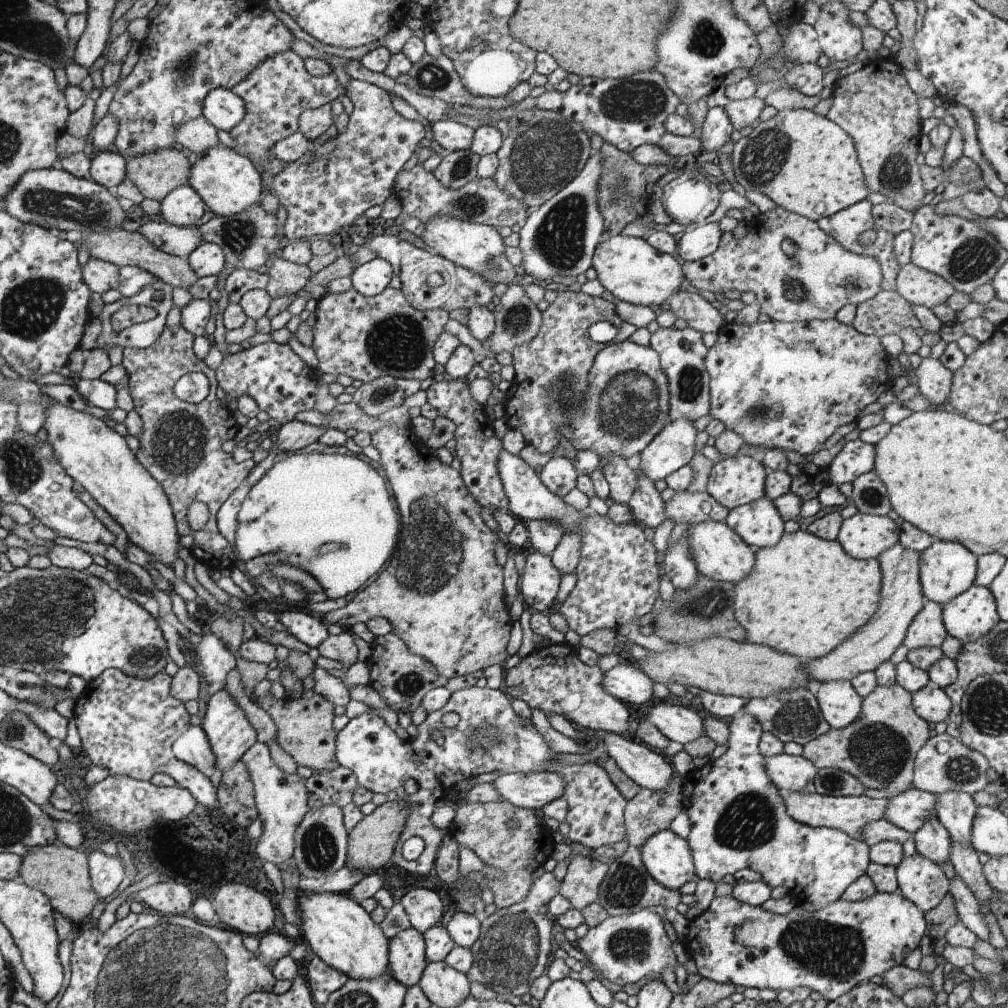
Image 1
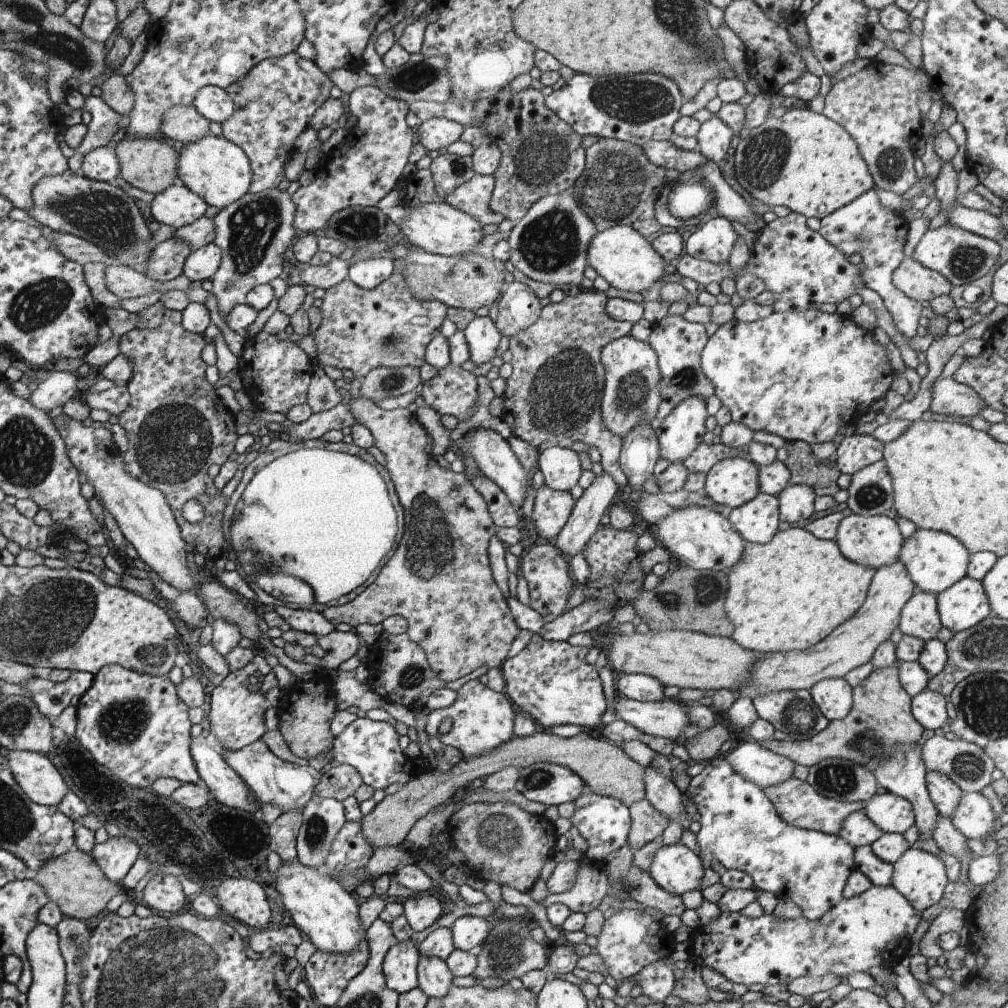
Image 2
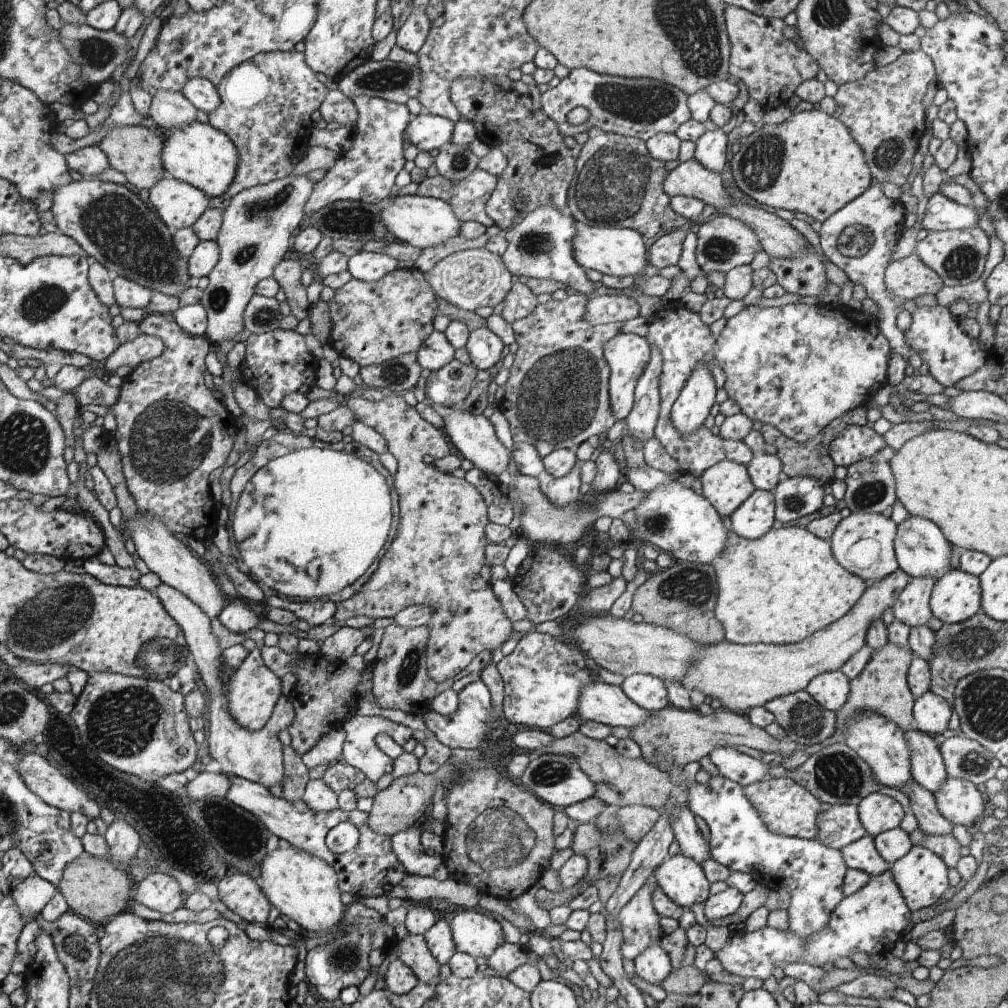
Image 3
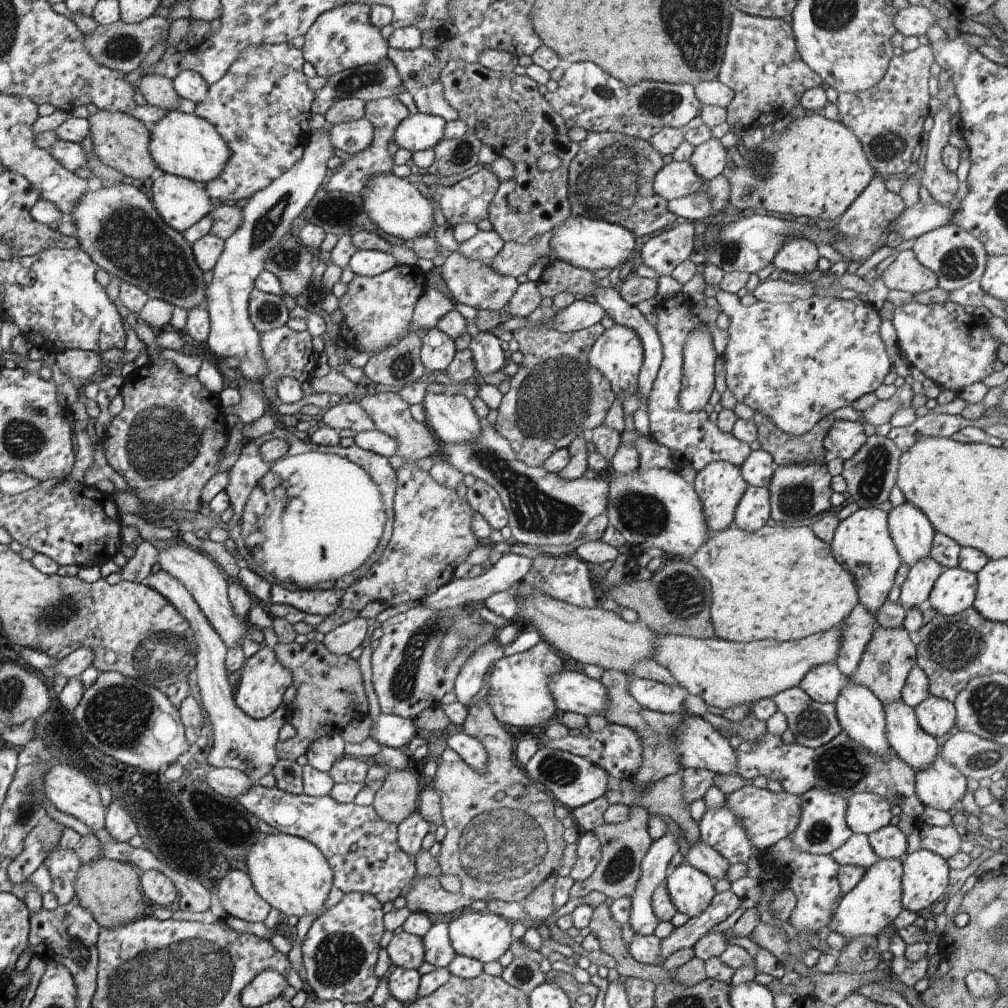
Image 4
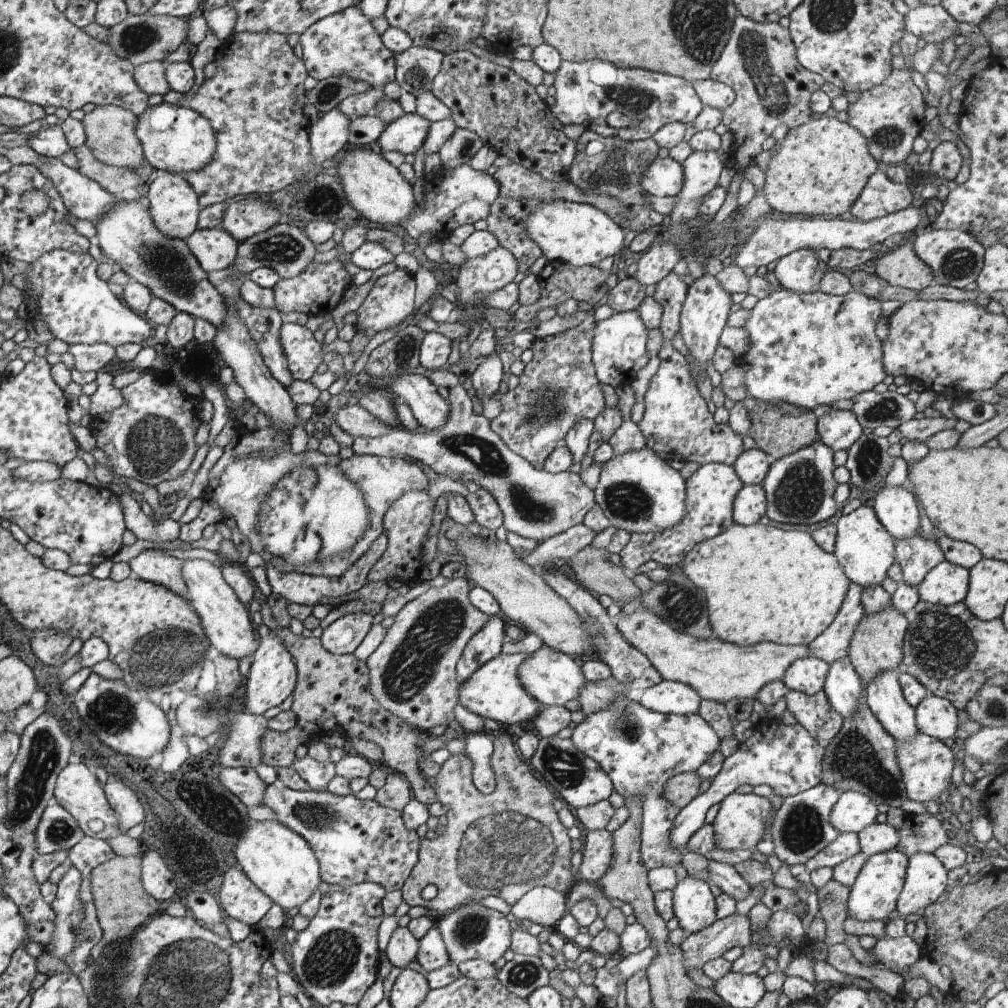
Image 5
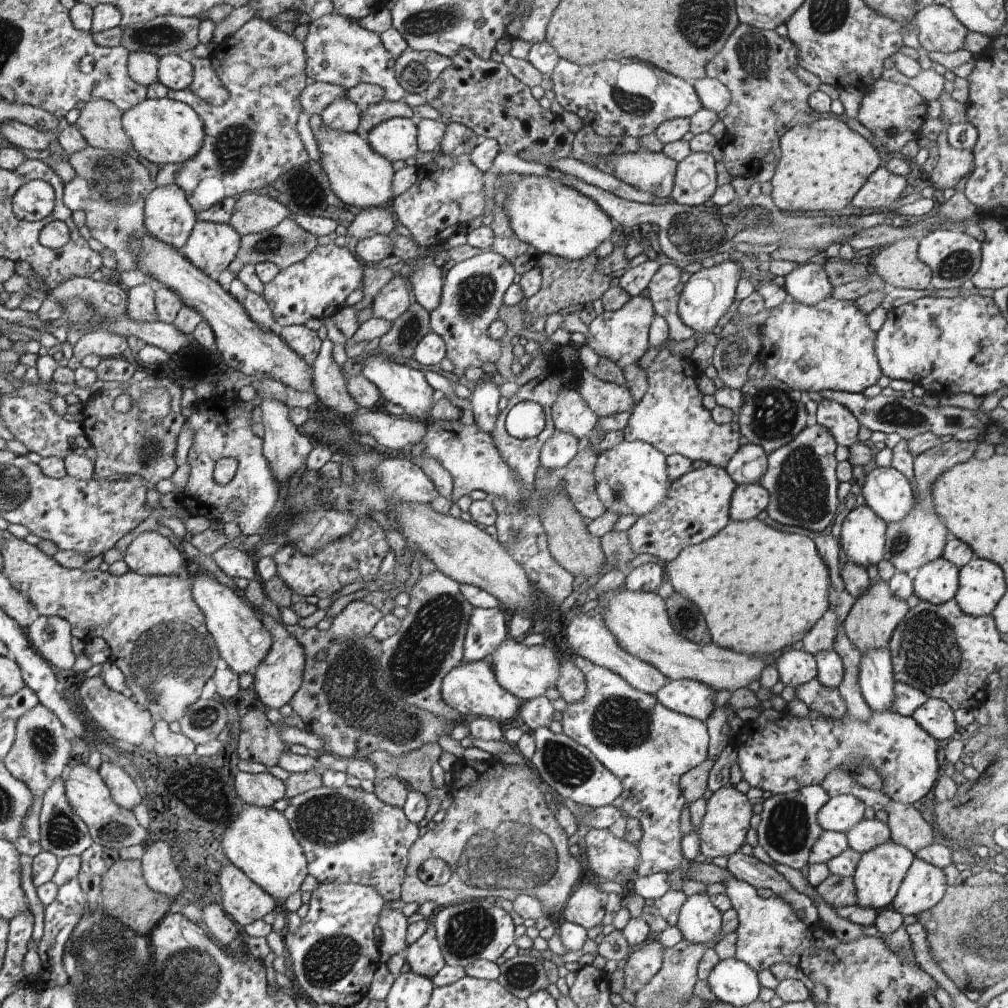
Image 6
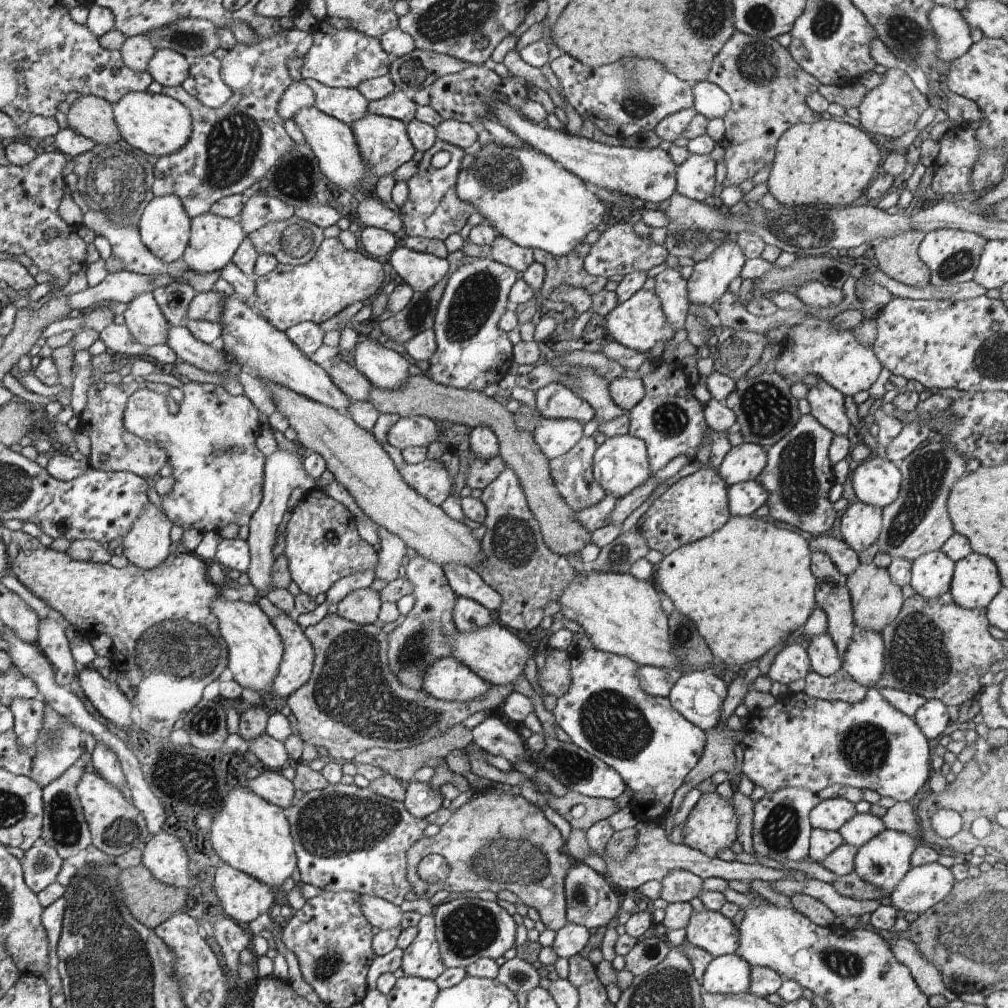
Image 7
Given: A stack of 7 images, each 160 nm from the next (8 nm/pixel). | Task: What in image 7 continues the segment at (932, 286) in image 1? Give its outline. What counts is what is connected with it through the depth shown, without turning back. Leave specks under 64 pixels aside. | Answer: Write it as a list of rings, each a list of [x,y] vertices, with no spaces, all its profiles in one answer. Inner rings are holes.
[[[910,229],[876,241],[873,244],[874,256],[879,270],[902,284],[925,287],[931,279],[931,270],[917,253],[925,234],[923,230]]]

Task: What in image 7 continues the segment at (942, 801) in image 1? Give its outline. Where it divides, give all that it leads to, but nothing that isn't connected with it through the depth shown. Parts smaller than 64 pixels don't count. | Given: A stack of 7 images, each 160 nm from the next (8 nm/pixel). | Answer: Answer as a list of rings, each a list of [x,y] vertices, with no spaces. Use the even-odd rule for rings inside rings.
[[[853,626],[853,633],[843,654],[842,670],[856,682],[870,687],[878,684],[886,664],[886,650],[880,633]]]

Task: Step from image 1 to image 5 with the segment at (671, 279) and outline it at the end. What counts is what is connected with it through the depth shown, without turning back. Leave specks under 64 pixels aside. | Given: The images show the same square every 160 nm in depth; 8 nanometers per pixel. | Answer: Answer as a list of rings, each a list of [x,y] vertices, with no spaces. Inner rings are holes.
[[[558,198],[544,201],[529,214],[526,232],[549,261],[563,261],[576,267],[598,267],[605,258],[620,254],[630,239],[626,229],[595,206]]]

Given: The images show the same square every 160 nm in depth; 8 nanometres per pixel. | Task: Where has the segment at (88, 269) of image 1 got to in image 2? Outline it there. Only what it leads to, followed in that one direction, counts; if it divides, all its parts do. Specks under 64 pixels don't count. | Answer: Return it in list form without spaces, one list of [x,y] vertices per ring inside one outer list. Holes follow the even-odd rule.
[[[114,263],[106,268],[106,288],[118,299],[138,298],[150,292],[165,292],[178,289],[185,291],[192,286],[185,275],[178,276],[171,282],[158,282],[140,269],[126,264]]]

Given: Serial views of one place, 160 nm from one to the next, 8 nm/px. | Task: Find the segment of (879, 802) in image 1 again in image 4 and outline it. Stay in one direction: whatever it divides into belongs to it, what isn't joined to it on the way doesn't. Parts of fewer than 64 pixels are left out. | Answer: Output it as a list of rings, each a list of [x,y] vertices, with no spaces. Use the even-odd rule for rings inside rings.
[[[752,784],[732,792],[727,796],[727,800],[728,808],[740,818],[740,822],[742,822],[742,826],[744,826],[752,845],[763,850],[794,834],[802,814],[800,797],[785,791],[779,793],[770,792],[767,788],[756,788]]]

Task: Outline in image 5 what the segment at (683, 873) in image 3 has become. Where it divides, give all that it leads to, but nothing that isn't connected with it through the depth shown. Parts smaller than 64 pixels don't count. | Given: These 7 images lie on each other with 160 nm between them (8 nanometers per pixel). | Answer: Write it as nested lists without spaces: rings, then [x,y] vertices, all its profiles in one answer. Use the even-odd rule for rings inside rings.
[[[689,875],[678,882],[673,889],[673,912],[687,935],[714,924],[716,904],[711,883]]]

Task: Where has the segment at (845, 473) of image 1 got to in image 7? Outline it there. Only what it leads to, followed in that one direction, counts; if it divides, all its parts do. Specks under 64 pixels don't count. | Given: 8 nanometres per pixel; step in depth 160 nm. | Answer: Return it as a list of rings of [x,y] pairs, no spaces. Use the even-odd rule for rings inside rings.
[[[817,378],[816,386],[809,389],[807,400],[814,418],[835,435],[846,435],[850,421],[844,408],[845,396],[824,379]]]

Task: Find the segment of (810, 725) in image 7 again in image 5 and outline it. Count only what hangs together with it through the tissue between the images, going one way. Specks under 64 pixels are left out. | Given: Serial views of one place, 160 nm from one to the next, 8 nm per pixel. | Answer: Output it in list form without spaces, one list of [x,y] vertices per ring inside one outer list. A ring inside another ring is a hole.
[[[768,718],[756,723],[754,728],[751,738],[740,743],[735,754],[725,758],[720,773],[712,780],[710,789],[696,796],[688,806],[679,810],[670,832],[672,850],[685,853],[686,844],[692,834],[706,825],[708,810],[714,804],[722,803],[724,798],[734,793],[739,786],[749,784],[755,787],[766,784],[772,788],[776,796],[788,797],[821,784],[824,745],[816,742],[808,730],[798,723],[794,726],[786,726],[782,721]],[[923,733],[906,742],[896,741],[896,750],[907,799],[921,803],[939,801],[941,794],[952,784],[952,774],[958,758],[957,750]]]

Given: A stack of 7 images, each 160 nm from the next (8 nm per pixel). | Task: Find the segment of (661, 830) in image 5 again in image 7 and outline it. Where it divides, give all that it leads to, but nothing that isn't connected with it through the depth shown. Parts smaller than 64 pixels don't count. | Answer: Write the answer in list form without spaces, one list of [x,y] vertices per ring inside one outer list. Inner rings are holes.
[[[594,647],[571,651],[571,665],[569,666],[571,683],[568,690],[562,696],[557,698],[557,703],[552,711],[552,714],[555,716],[557,725],[560,726],[560,728],[562,728],[568,736],[570,736],[572,743],[578,745],[580,748],[583,748],[592,756],[603,760],[608,766],[611,766],[614,770],[617,770],[620,773],[620,776],[623,778],[626,786],[634,792],[634,797],[628,806],[631,808],[634,816],[636,816],[640,822],[645,823],[659,820],[659,818],[662,818],[662,816],[667,814],[670,808],[670,802],[672,802],[672,798],[674,798],[674,792],[676,792],[678,787],[685,782],[686,775],[700,760],[706,744],[707,731],[703,731],[699,726],[688,722],[688,720],[686,720],[681,714],[678,714],[676,710],[674,710],[674,707],[671,705],[668,698],[649,695],[642,688],[638,678],[638,671],[640,667],[641,665],[628,657],[609,653],[608,651],[601,651],[595,649]]]

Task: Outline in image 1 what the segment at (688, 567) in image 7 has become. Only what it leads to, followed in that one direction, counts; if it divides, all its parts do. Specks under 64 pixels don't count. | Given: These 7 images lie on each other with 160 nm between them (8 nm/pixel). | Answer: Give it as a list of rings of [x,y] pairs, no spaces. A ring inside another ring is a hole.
[[[798,530],[784,534],[776,546],[755,550],[755,564],[748,578],[735,584],[734,613],[745,629],[746,641],[792,654],[802,660],[814,660],[830,654],[842,642],[866,626],[876,614],[882,590],[882,570],[878,559],[851,558],[838,541],[818,538]]]

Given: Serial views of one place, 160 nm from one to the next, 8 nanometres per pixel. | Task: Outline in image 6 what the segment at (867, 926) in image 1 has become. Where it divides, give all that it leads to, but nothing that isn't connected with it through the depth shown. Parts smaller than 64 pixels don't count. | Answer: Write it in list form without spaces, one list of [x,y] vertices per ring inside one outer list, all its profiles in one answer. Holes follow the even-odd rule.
[[[892,840],[861,853],[860,860],[852,876],[857,903],[866,908],[875,908],[878,912],[883,908],[890,907],[900,883],[914,859],[915,854],[911,850]]]

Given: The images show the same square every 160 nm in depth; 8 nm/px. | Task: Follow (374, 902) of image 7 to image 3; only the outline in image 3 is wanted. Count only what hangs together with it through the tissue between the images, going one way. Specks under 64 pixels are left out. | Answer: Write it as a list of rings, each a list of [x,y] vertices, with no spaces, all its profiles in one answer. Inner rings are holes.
[[[408,934],[395,948],[398,948],[398,958],[415,972],[419,982],[430,986],[440,982],[441,965],[430,953],[424,935]]]

